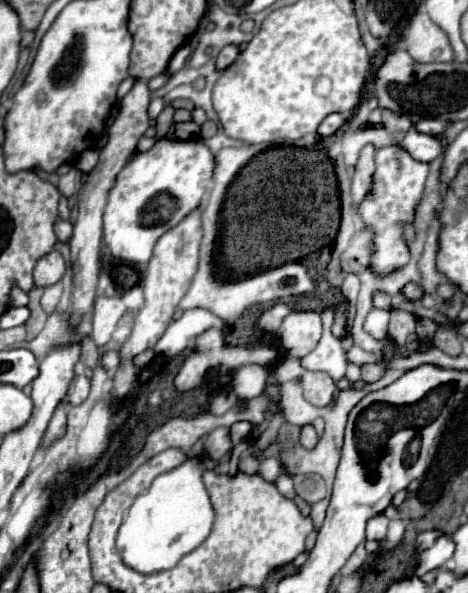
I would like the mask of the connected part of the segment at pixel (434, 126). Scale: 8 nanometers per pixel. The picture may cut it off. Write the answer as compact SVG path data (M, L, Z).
M423 119L423 121L415 123L415 129L417 129L419 133L439 137L439 135L443 135L443 131L445 131L445 123L443 123L443 121L437 121L437 119Z

